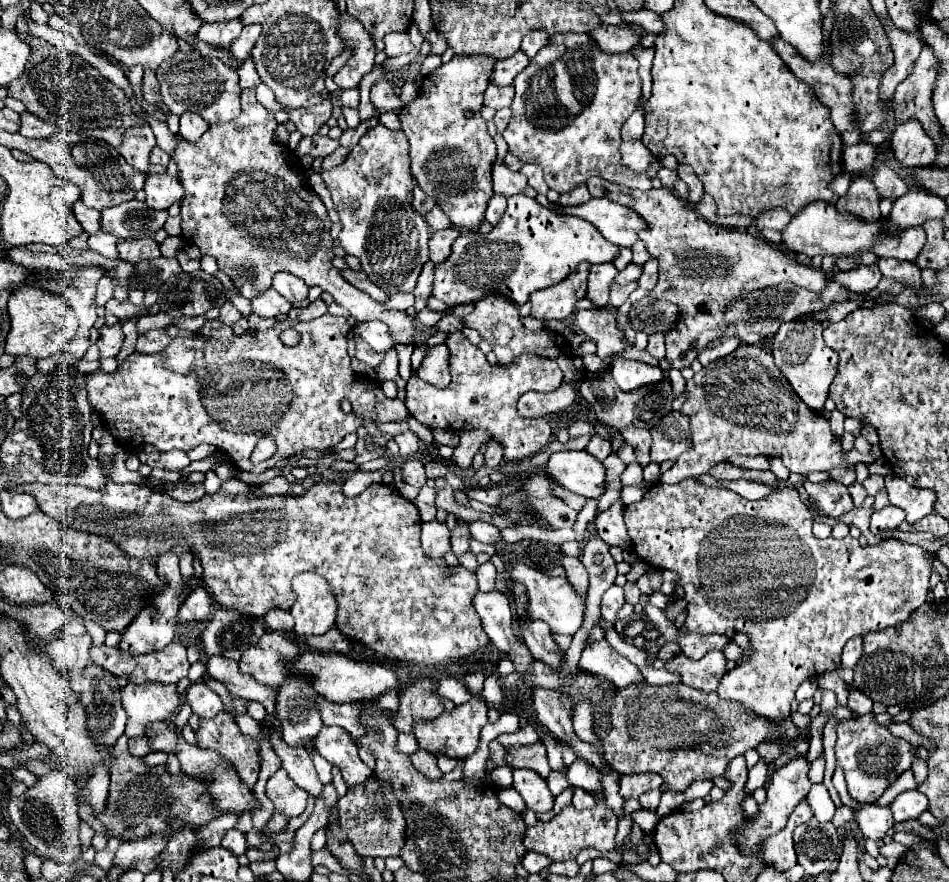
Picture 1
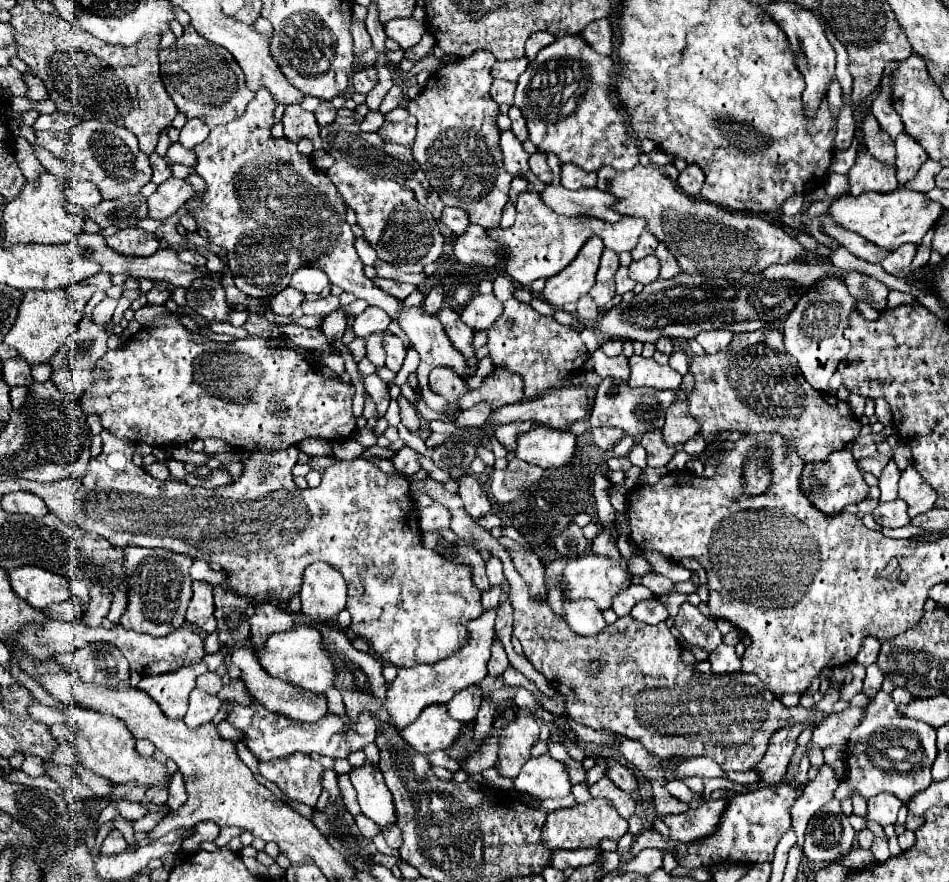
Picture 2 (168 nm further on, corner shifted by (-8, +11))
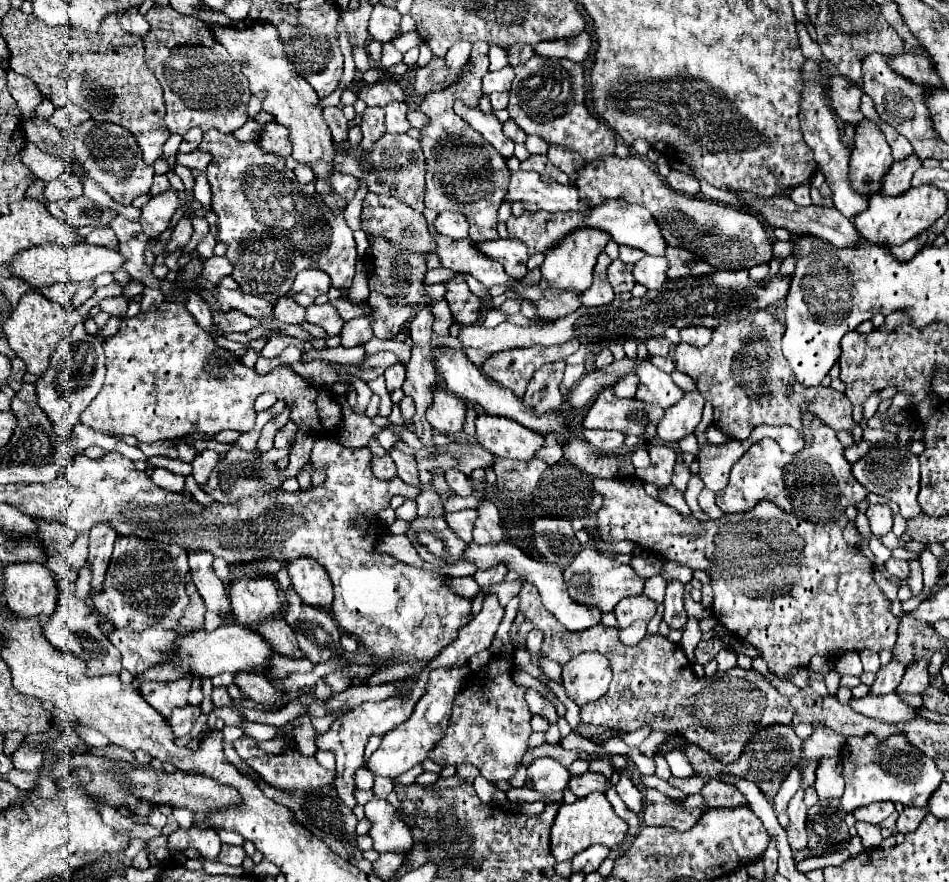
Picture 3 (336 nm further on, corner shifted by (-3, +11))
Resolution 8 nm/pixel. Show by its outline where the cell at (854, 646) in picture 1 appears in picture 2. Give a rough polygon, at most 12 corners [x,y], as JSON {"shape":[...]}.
{"shape":[[866,637],[856,661],[864,667],[872,665],[880,651],[876,637]]}

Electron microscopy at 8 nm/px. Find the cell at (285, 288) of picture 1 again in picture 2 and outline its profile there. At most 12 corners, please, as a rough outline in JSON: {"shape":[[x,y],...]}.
{"shape":[[316,267],[296,269],[290,287],[320,293],[330,281]]}

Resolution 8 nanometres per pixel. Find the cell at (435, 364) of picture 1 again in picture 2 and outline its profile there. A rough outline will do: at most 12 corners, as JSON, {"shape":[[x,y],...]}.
{"shape":[[452,369],[430,371],[430,389],[458,413],[456,399],[466,393],[466,381]]}

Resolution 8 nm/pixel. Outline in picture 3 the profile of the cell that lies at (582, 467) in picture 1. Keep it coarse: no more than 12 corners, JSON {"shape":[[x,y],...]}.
{"shape":[[477,415],[475,435],[493,455],[531,461],[545,441],[507,417]]}

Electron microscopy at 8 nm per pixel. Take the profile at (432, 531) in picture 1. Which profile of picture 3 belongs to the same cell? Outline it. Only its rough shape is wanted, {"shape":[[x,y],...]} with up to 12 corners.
{"shape":[[423,489],[417,497],[419,517],[443,517],[439,495]]}

